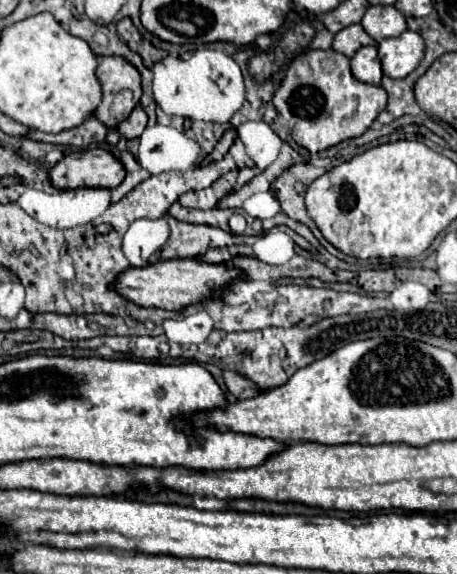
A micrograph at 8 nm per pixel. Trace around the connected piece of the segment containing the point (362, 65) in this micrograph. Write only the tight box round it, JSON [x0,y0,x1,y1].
[352,46,382,84]

